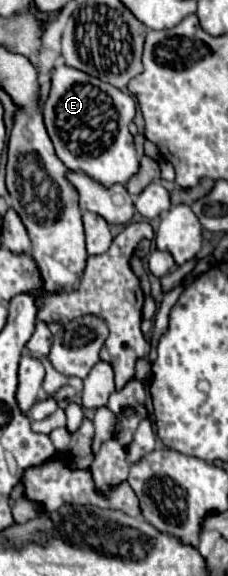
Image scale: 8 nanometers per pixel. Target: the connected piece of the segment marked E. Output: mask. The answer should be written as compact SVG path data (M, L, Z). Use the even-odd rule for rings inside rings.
M63 62L55 64L49 98L43 104L43 120L55 154L67 168L81 170L103 186L125 184L139 166L133 136L127 128L133 116L133 96Z

